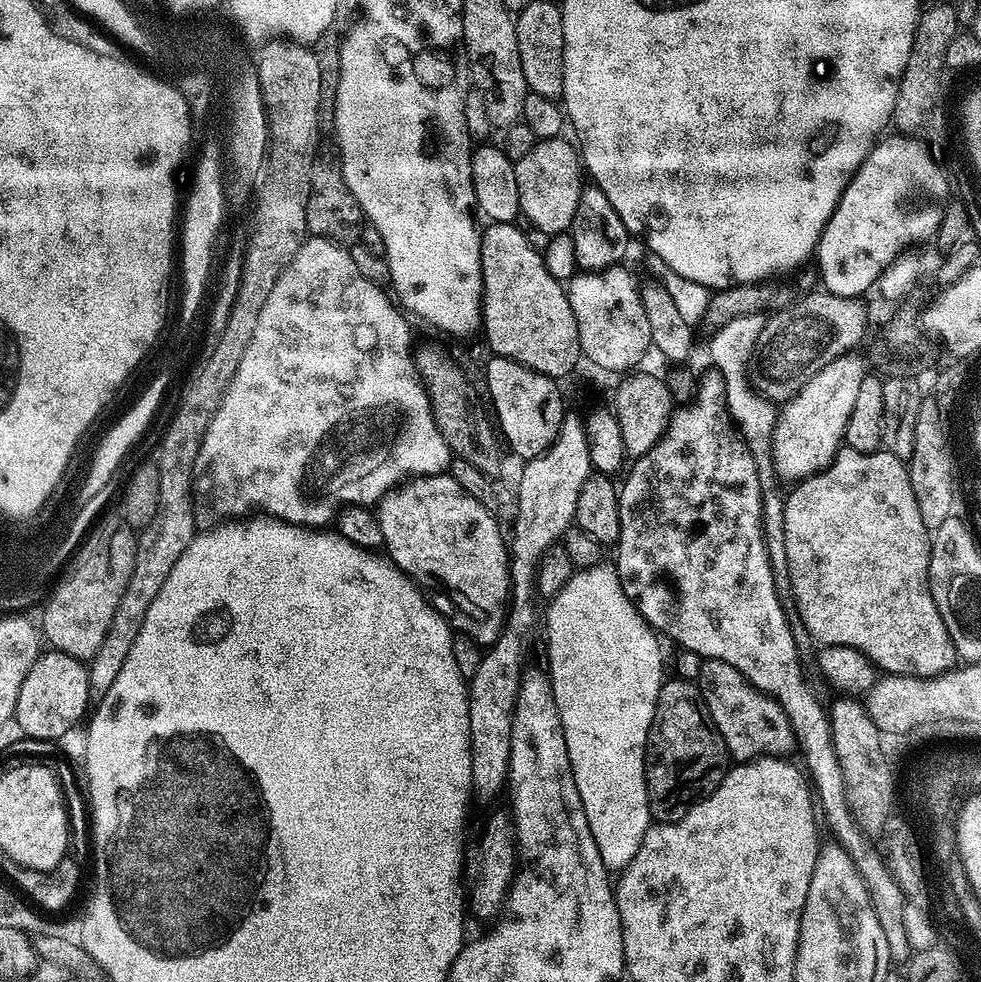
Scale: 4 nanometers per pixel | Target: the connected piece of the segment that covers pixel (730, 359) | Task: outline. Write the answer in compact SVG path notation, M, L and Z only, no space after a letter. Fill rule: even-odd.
M765 313L744 315L726 322L711 337L712 339L712 361L714 367L720 371L726 382L726 402L728 413L732 415L732 423L740 432L740 436L746 442L750 454L754 458L756 472L762 478L767 477L767 472L773 471L772 466L772 438L776 429L776 418L778 408L773 401L761 396L752 386L750 379L750 365L752 353L756 351L756 343L764 329Z

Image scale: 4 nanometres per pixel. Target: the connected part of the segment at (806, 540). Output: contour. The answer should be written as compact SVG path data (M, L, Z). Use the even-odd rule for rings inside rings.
M844 446L827 468L799 481L793 488L796 489L784 500L784 560L788 563L788 584L792 587L792 600L796 603L796 612L800 615L805 630L814 639L821 640L819 642L821 645L837 644L854 648L861 655L868 657L872 664L884 674L929 678L941 676L949 671L958 660L956 647L946 630L946 622L942 622L942 614L938 614L938 606L930 590L928 571L932 538L926 522L922 522L922 514L918 514L918 498L914 498L914 486L910 486L907 463L887 450L859 452Z

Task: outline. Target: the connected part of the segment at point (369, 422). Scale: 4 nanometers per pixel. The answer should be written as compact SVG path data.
M320 236L305 239L296 257L284 267L278 282L274 282L274 290L266 296L266 306L262 306L258 326L254 326L254 338L250 338L250 346L246 346L242 362L238 362L238 370L234 370L234 378L228 384L198 450L196 463L202 466L198 476L198 496L208 503L214 515L220 516L216 518L240 518L249 510L263 510L269 516L285 520L287 524L328 526L337 519L338 509L344 505L375 505L388 489L407 478L438 476L449 467L450 453L446 438L438 434L430 398L416 369L412 332L408 329L409 317L384 291L381 285L362 278L358 266L354 266L351 251L345 245L323 240Z

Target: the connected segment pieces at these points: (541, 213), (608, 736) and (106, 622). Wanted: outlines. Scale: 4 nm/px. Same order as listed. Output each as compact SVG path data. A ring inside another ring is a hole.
M558 135L549 140L537 140L526 158L515 161L523 219L528 219L548 238L571 229L582 189L582 161L577 145L571 139L564 139L563 135Z
M601 562L592 568L581 568L573 571L572 576L558 590L558 594L547 601L548 604L548 664L546 671L552 677L554 702L558 706L558 714L562 722L562 730L566 738L566 750L570 754L570 766L574 774L574 786L578 786L578 798L582 798L582 810L586 810L586 822L590 822L590 834L594 834L594 842L598 842L598 854L602 854L602 862L609 870L623 870L638 854L638 846L642 846L642 838L653 823L648 809L648 791L644 777L644 747L648 745L648 731L652 728L654 710L658 702L660 688L664 685L666 673L664 663L666 657L658 652L658 638L651 624L630 602L626 590L622 590L622 582L618 578L615 567L611 563Z
M120 514L104 516L91 525L46 600L42 636L55 651L85 662L98 654L98 646L102 646L106 630L110 630L114 610L118 610L118 602L122 602L122 594L130 586L137 539L137 529Z

